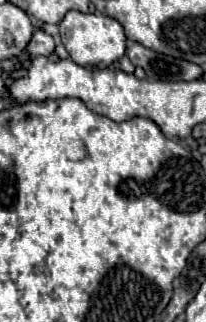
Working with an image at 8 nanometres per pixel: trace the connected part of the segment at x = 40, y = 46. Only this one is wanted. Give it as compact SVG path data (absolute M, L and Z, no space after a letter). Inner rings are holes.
M39 29L39 31L35 31L31 43L27 45L27 51L31 53L31 59L37 57L37 55L45 55L45 57L49 57L49 55L55 51L55 41L53 41L51 35L47 35L45 31Z

